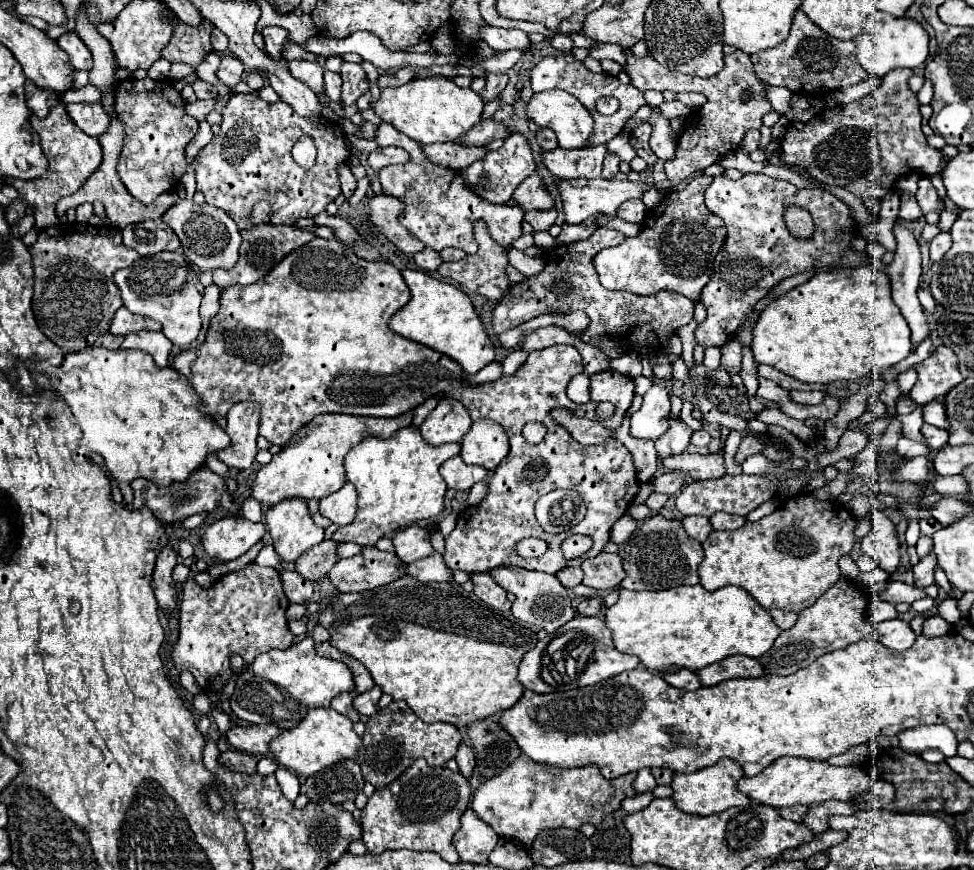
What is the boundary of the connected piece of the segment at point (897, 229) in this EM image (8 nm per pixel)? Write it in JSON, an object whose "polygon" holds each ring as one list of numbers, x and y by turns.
{"polygon":[[894,222,894,236,896,236,896,242,898,242,898,248,896,248,896,256,892,260,892,264,888,266,888,276,890,276,890,282,892,282,892,294,894,294,894,302,896,306,902,310,902,314,906,316,908,324,912,326,912,344,916,348,918,342,922,342,930,328,928,328,928,318,918,302,918,284,920,284,920,276,922,276,922,258,920,258,920,244,918,240,914,238,914,234,902,224,902,222]]}

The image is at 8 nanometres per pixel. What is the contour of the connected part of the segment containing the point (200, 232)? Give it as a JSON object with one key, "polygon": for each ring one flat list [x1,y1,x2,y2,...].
{"polygon":[[180,200,162,218,180,238,184,256,200,272,214,272,218,268,230,270,238,262,238,248,242,244,242,236,236,222,222,208,210,204,194,204,192,200]]}

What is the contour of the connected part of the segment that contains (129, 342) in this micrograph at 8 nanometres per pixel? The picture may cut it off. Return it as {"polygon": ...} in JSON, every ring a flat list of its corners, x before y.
{"polygon":[[144,330,144,332,134,332,126,336,126,340,122,342,122,348,134,348,134,350,148,352,154,358,154,362,162,368,168,364,172,342,162,332]]}

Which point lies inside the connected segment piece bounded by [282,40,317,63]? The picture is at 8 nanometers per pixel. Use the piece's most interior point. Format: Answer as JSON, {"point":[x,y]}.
{"point":[290,51]}

